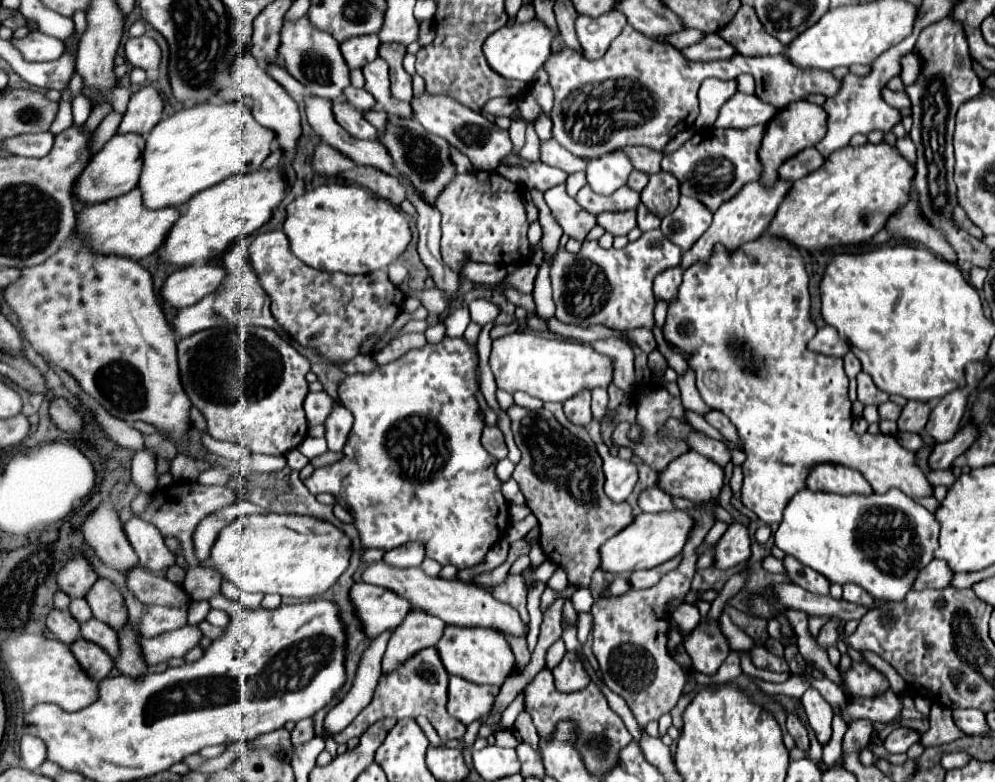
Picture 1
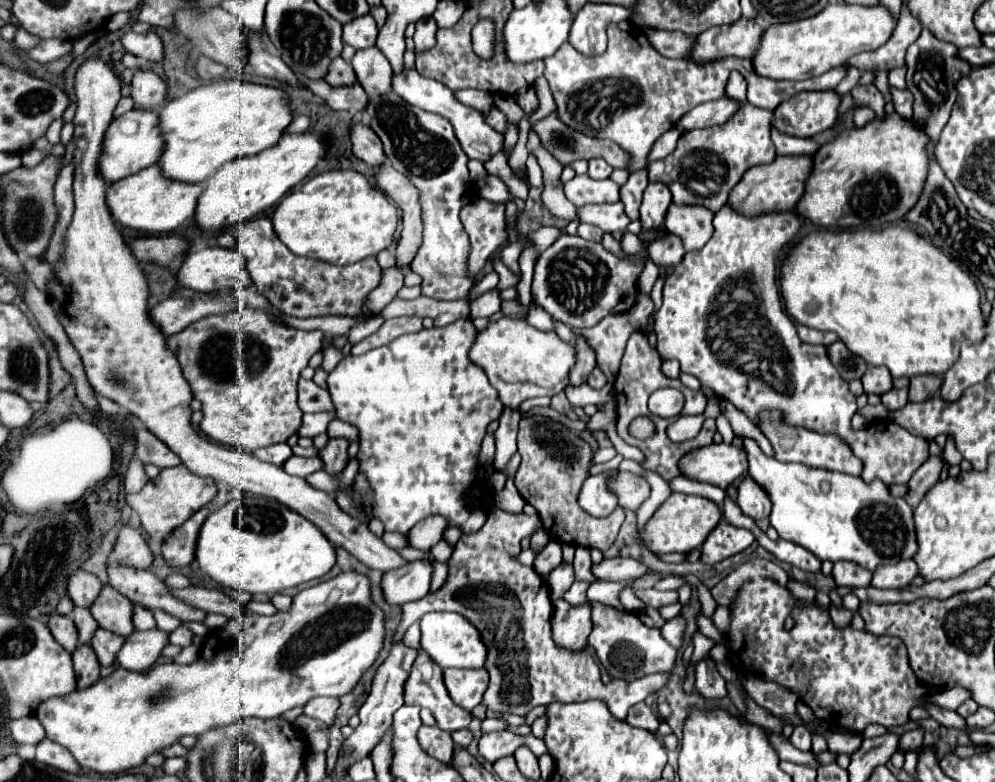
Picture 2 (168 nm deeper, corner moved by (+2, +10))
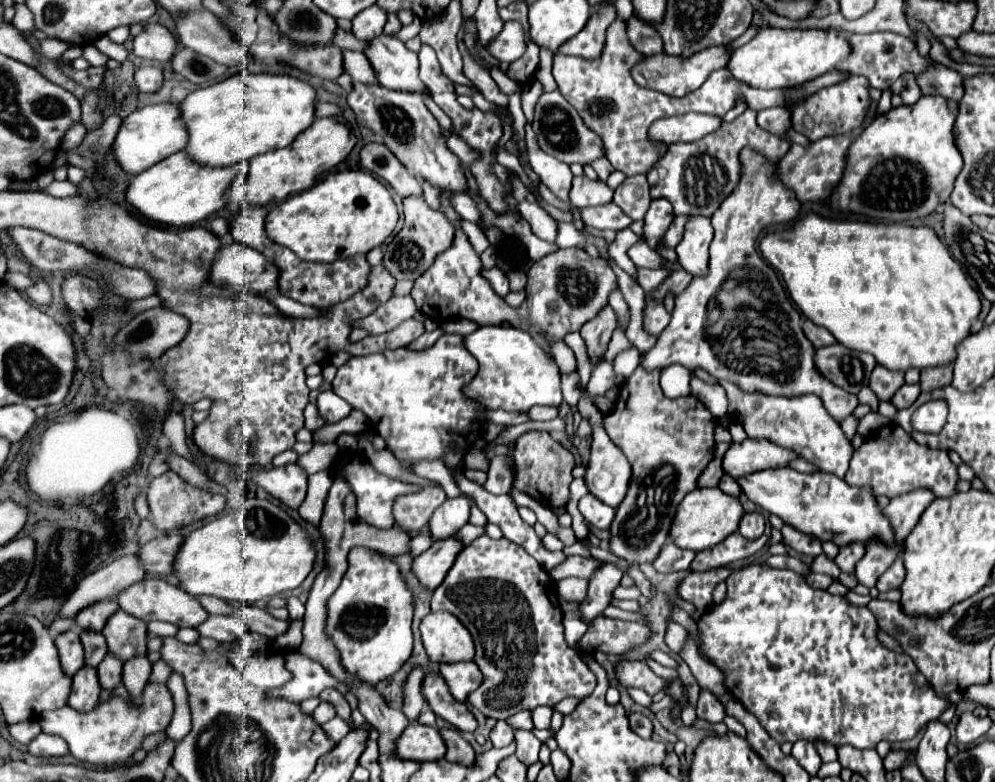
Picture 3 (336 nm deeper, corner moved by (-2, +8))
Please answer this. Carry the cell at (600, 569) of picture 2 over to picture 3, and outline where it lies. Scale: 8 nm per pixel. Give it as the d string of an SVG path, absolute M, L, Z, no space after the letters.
M569 556L561 566L557 566L555 570L551 570L549 574L553 576L553 580L561 580L567 576L577 576L577 578L591 578L599 568L601 568L603 560L595 558L595 556Z

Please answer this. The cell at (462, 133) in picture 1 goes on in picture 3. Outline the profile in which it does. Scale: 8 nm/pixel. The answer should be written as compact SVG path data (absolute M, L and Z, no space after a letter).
M381 34L377 40L371 40L365 56L369 56L369 62L377 68L377 76L381 76L385 88L429 94L429 88L419 80L417 54L407 50L401 40Z

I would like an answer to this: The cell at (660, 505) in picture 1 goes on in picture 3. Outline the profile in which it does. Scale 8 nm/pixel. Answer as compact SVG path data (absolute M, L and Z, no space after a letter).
M581 392L581 398L577 402L577 410L581 414L581 418L587 418L587 422L593 428L593 444L591 444L591 460L587 464L587 474L585 474L585 482L591 494L595 494L601 502L617 508L621 504L621 500L625 500L627 490L629 490L629 482L631 482L631 464L627 462L625 454L611 442L611 438L605 434L605 426L603 426L603 414L597 410L597 406L589 400L587 392Z

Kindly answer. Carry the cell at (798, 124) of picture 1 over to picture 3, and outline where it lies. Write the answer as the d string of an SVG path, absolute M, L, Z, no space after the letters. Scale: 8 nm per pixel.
M851 76L839 84L833 84L829 88L821 88L819 92L799 100L791 112L793 130L801 132L809 140L821 140L825 136L837 136L851 132L853 128L861 126L867 108L869 108L869 94L867 94L867 78L863 76Z

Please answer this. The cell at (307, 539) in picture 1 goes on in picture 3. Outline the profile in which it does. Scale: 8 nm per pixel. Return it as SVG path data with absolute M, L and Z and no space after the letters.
M245 498L241 508L193 530L175 556L175 570L185 578L185 592L253 604L301 586L315 566L317 550L309 530L281 506L265 498Z

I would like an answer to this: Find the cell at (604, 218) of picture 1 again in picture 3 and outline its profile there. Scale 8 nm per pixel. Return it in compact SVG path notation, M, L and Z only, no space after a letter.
M609 202L605 206L583 208L581 218L583 218L585 226L589 226L589 228L615 230L615 232L627 228L633 222L633 220L629 220L629 216L615 202Z

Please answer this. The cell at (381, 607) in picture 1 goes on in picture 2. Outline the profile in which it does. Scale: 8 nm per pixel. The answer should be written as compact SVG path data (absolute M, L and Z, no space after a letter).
M413 560L383 576L383 592L389 604L405 604L429 594L433 560Z

